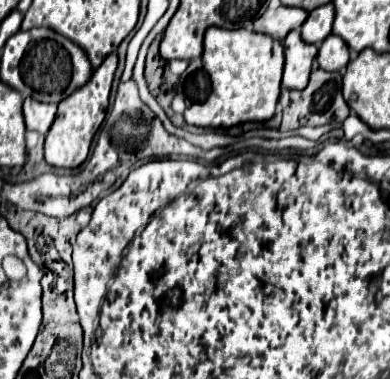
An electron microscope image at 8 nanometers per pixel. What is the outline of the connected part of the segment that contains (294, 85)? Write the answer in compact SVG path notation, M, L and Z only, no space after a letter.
M298 29L294 33L286 35L286 39L284 39L286 63L284 63L284 77L282 77L282 85L286 89L304 89L306 87L308 77L310 77L310 67L312 67L316 53L318 53L316 45L302 41Z

